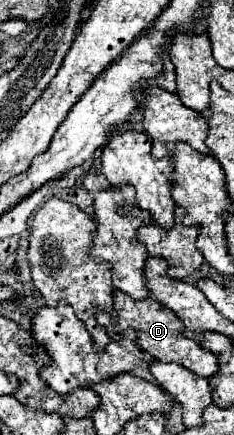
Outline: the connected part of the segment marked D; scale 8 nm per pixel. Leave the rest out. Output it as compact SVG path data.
M115 292L115 310L119 314L119 322L115 324L103 310L97 314L99 322L109 326L109 336L113 340L121 340L121 334L127 328L135 328L137 332L137 344L141 346L141 350L145 350L147 354L151 354L155 360L159 362L175 362L181 364L185 368L189 368L195 376L201 378L211 378L217 374L217 358L213 356L213 352L201 348L195 340L189 340L189 336L185 334L185 326L181 324L181 320L177 318L177 314L165 306L161 306L153 296L145 298L145 300L133 300L127 294Z

